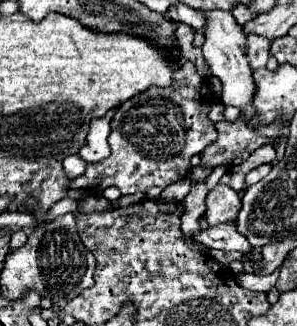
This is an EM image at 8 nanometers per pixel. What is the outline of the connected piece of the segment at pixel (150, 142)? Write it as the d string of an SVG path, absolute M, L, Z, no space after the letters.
M187 61L175 71L175 75L175 85L165 89L153 85L115 109L109 135L111 155L103 161L87 163L85 173L71 181L73 189L101 191L113 185L121 195L131 195L137 191L145 193L153 185L165 189L189 173L191 157L199 155L209 143L213 143L217 131L207 117L211 109L211 91L195 65Z

